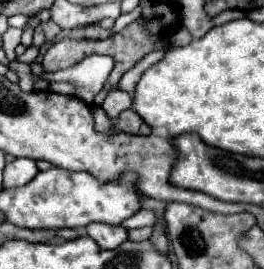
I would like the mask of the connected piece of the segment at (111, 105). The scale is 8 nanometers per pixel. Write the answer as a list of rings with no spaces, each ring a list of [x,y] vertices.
[[[112,90],[102,102],[102,108],[108,112],[110,118],[116,118],[120,112],[128,110],[130,106],[132,106],[132,98],[128,92],[122,92],[122,90]]]

